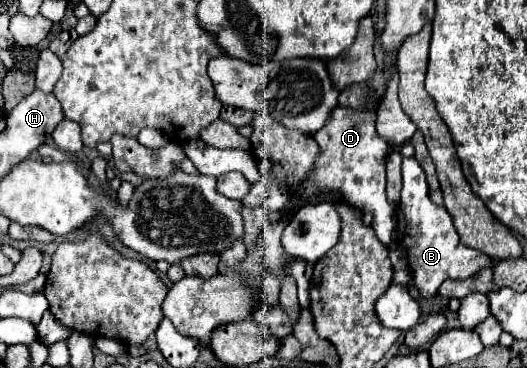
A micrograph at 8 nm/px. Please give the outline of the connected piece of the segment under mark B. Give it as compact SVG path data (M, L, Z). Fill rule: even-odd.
M403 158L401 170L403 170L403 190L397 208L397 218L399 218L397 234L401 234L401 246L407 252L409 270L413 274L413 288L419 292L419 296L421 298L435 296L439 286L447 278L463 280L491 266L491 258L487 258L483 252L477 252L461 244L449 212L431 202L425 182L425 172L421 170L419 162L415 158Z

